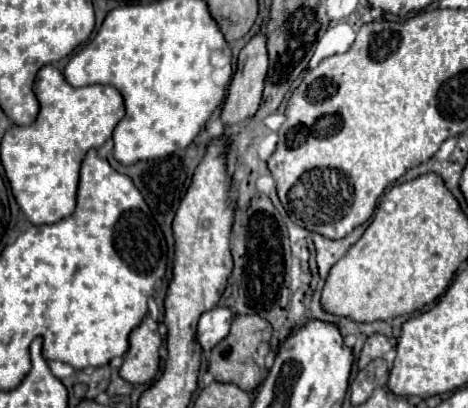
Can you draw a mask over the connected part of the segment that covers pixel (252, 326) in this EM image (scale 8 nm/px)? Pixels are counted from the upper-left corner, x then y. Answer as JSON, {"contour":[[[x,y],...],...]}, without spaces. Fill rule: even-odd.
{"contour":[[[236,315],[230,333],[212,349],[208,371],[220,383],[234,383],[244,391],[254,391],[266,377],[266,355],[270,351],[272,325],[260,315]]]}

